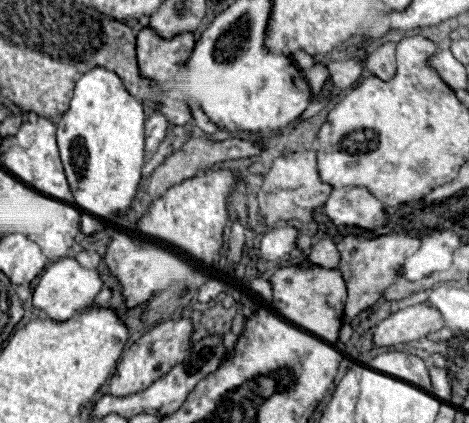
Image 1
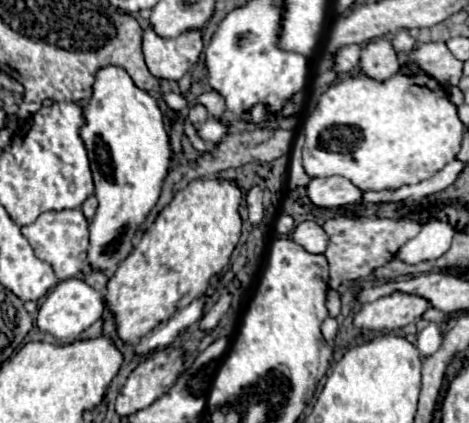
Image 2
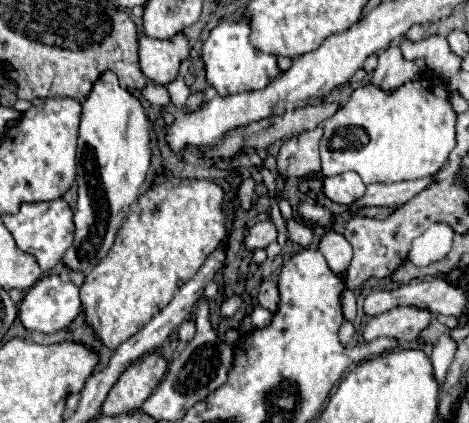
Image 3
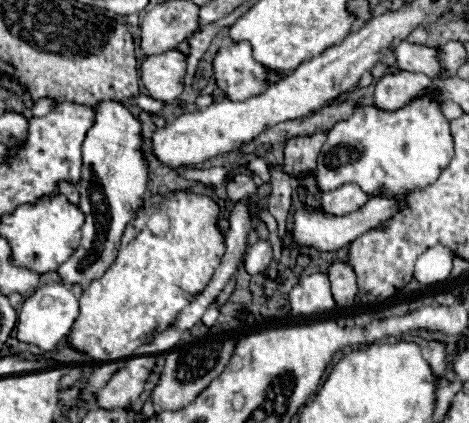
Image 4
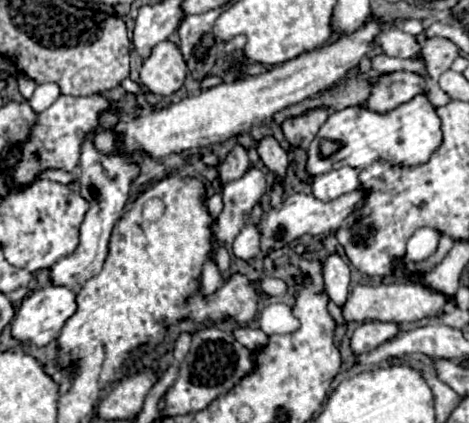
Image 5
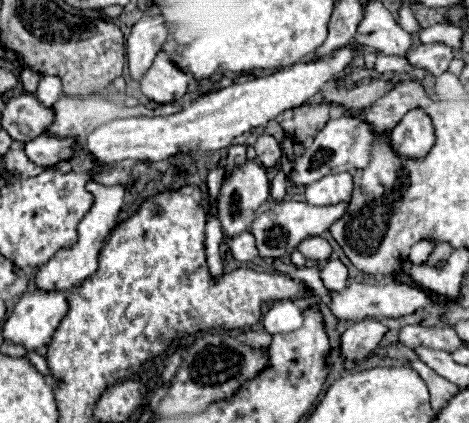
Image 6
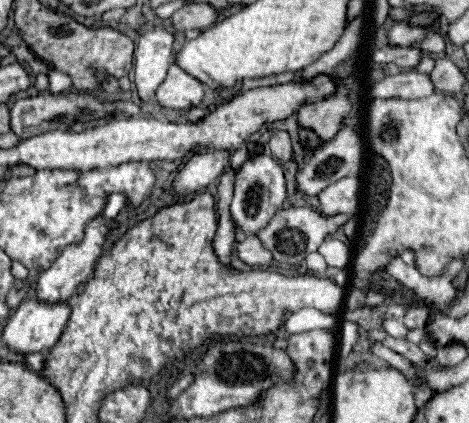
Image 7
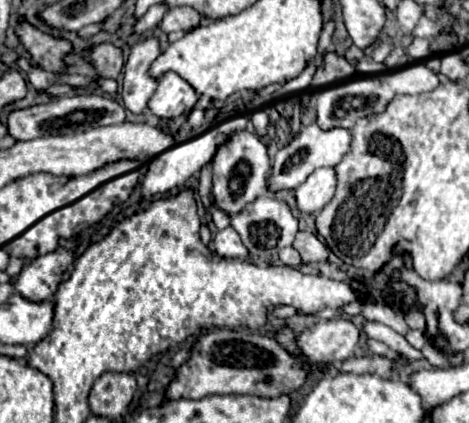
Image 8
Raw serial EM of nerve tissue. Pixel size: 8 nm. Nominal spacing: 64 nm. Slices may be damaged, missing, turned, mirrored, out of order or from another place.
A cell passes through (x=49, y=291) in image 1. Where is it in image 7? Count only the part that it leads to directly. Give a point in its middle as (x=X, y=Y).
(x=35, y=328)

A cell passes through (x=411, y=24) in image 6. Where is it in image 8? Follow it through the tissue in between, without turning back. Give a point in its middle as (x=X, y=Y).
(x=409, y=12)

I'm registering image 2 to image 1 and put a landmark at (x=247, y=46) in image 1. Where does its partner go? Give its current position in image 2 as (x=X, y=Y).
(x=270, y=39)

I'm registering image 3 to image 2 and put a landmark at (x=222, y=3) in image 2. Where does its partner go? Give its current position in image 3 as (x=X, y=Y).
(x=212, y=0)

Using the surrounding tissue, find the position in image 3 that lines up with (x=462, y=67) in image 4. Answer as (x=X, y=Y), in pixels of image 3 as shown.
(x=460, y=59)

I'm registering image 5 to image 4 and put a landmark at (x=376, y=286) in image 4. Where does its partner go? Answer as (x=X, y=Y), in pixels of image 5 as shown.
(x=369, y=265)

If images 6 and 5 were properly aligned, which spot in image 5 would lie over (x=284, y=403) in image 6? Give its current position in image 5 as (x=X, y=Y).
(x=286, y=405)

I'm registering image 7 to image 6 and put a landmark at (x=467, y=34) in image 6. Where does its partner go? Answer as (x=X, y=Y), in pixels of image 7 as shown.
(x=443, y=30)

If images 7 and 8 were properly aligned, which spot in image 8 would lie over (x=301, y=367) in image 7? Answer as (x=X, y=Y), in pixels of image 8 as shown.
(x=283, y=354)

